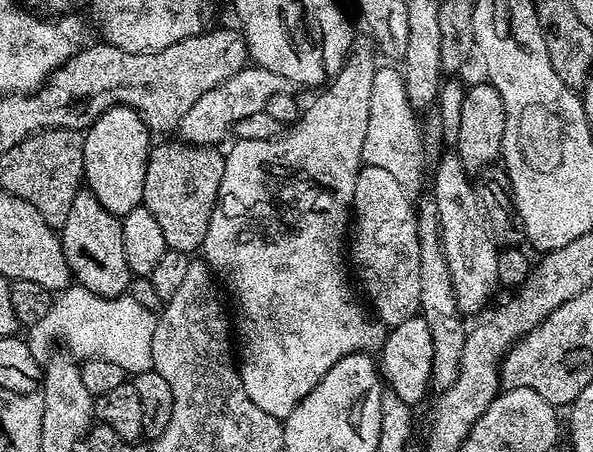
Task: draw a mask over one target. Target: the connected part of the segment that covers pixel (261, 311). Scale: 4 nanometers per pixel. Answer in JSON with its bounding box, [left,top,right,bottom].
[203,41,386,420]

